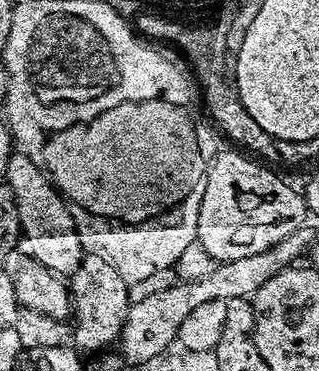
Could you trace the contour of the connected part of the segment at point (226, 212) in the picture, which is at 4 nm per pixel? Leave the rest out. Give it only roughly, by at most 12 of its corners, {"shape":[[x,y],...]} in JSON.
{"shape":[[237,150],[208,159],[191,242],[247,256],[299,198]]}

